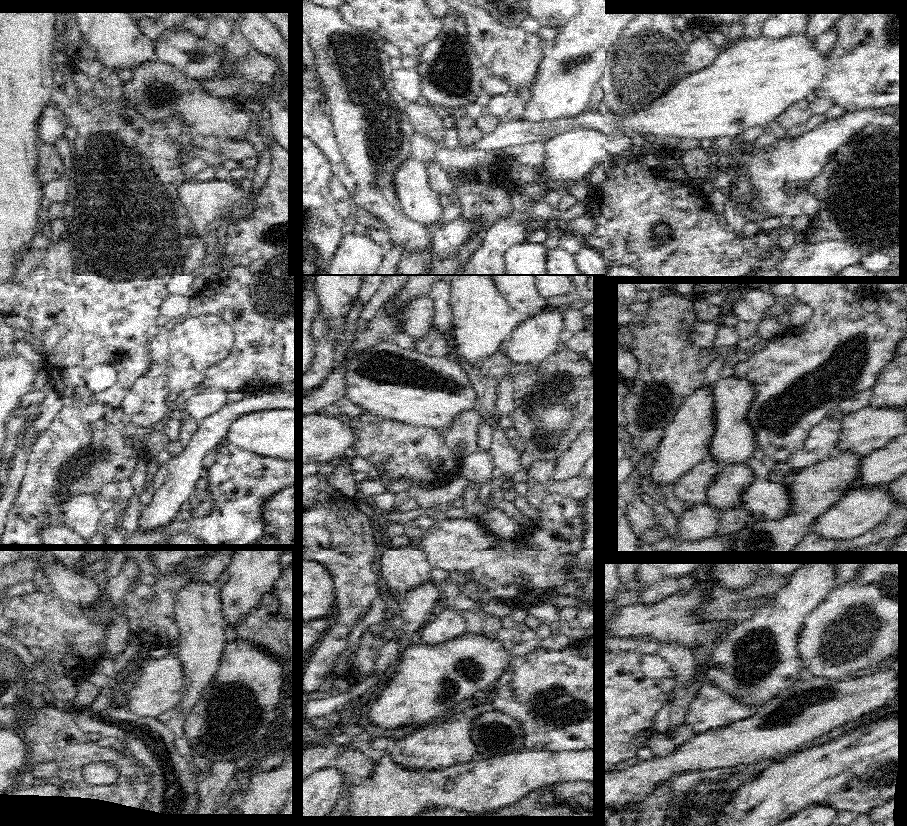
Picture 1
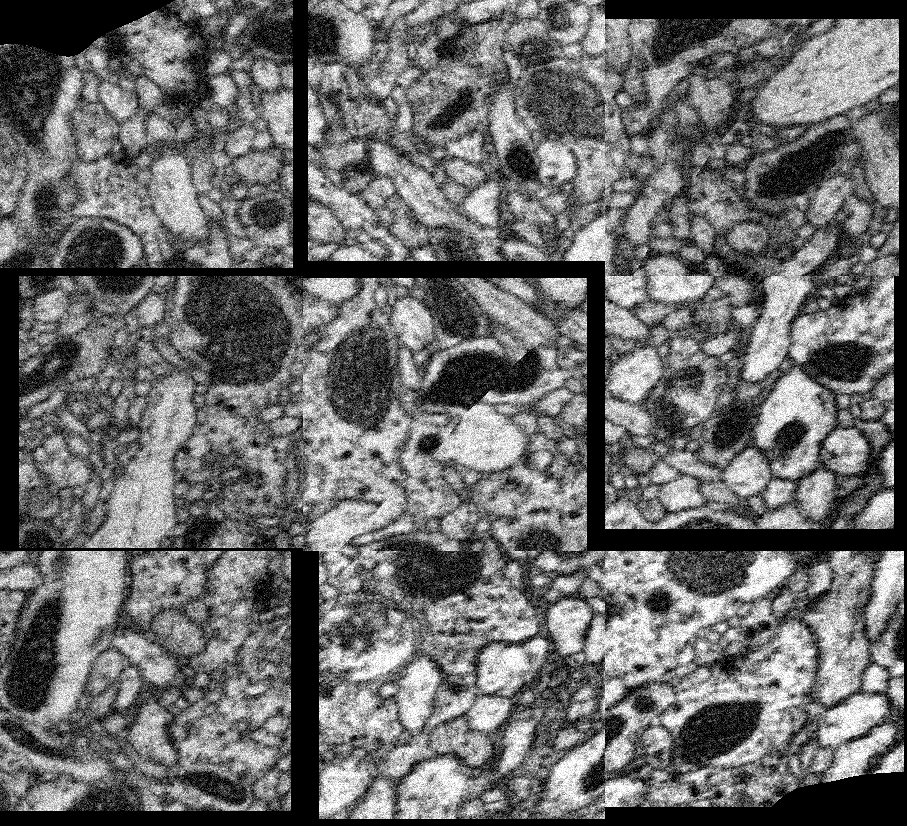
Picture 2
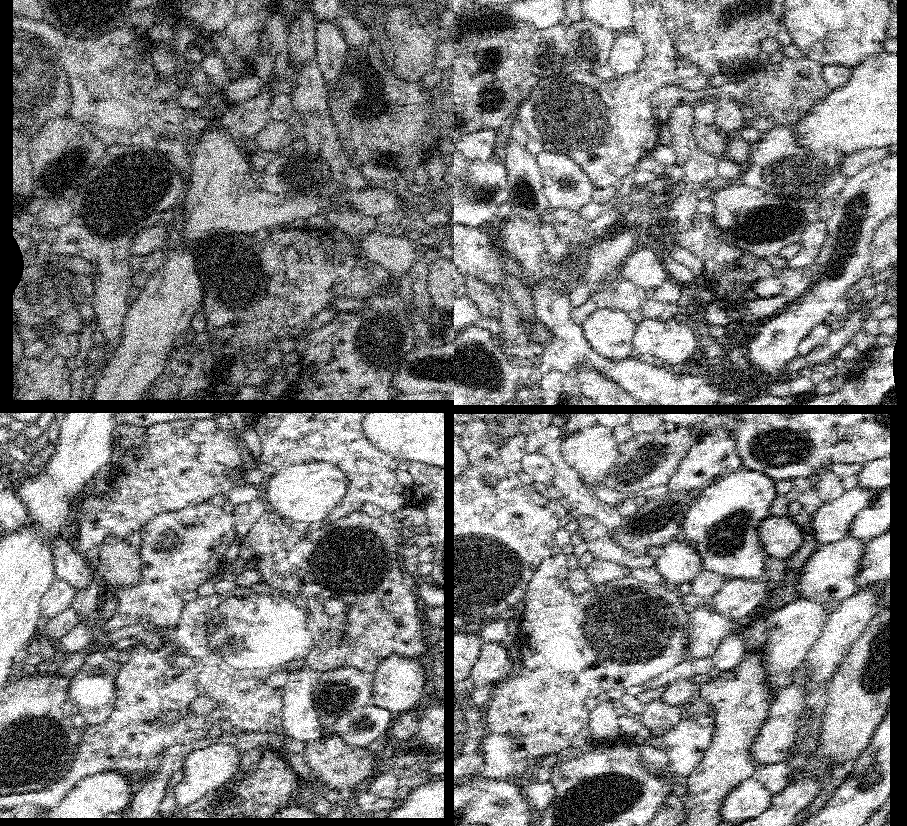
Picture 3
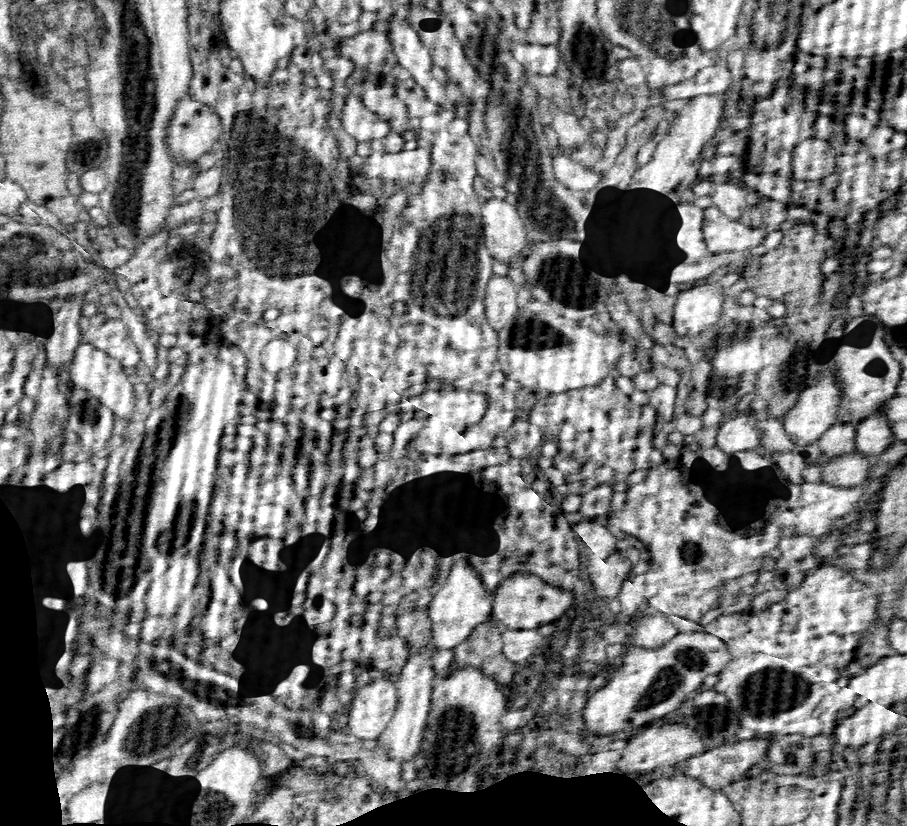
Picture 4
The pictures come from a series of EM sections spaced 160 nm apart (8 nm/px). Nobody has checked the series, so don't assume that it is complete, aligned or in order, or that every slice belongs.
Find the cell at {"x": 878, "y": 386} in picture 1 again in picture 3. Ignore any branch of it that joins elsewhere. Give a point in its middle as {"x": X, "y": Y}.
{"x": 876, "y": 475}

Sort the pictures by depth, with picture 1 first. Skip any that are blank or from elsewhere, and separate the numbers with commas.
1, 4, 2, 3

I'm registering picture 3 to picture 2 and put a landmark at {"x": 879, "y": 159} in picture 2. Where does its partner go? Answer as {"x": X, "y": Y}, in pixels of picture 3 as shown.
{"x": 872, "y": 208}

